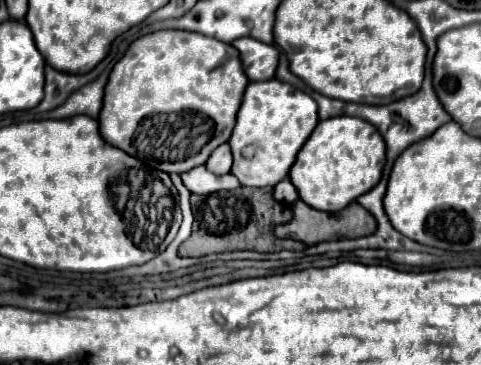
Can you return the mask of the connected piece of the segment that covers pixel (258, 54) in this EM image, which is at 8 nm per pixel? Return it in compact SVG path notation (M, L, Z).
M253 38L235 40L233 46L241 52L241 62L249 80L271 80L275 76L279 64L279 52L275 46Z

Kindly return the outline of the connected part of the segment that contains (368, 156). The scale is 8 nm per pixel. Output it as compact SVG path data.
M353 116L327 118L317 124L313 136L297 156L289 178L299 190L299 198L323 212L339 212L361 194L369 192L383 176L385 142L373 124Z

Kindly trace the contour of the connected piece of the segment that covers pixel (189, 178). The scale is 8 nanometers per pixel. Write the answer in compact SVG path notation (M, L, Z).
M205 166L193 168L185 174L181 174L181 178L183 178L183 184L193 194L213 194L213 192L219 192L219 190L233 190L233 188L241 186L241 182L233 174L217 176L217 174L209 172Z

